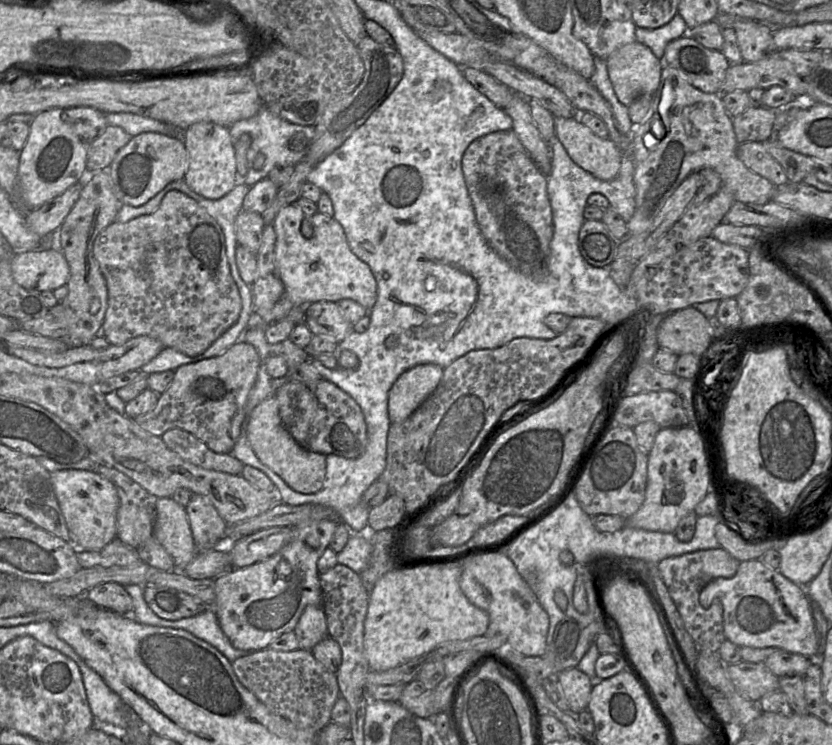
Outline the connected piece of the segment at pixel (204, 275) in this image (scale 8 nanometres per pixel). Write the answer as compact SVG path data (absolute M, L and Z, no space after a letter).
M172 190L168 192L162 199L159 208L152 214L139 216L126 223L120 223L115 221L111 223L102 232L100 232L98 236L95 238L93 242L93 256L97 261L99 268L106 280L108 302L107 302L107 309L104 315L104 321L101 328L101 333L110 345L121 345L131 338L147 335L159 340L164 345L165 348L173 348L187 356L194 357L203 353L208 347L210 347L224 332L226 332L233 324L237 322L240 316L241 309L242 309L241 297L240 297L237 285L230 272L229 263L226 257L225 239L224 239L224 235L221 230L221 227L215 221L215 219L212 216L210 216L208 212L203 207L201 207L194 199L190 198L189 196L187 196L186 194L180 191Z

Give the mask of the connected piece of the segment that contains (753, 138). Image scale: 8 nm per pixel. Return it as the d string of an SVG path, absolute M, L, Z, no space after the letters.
M749 107L733 117L733 128L738 144L764 142L774 138L774 122L777 110L768 107Z

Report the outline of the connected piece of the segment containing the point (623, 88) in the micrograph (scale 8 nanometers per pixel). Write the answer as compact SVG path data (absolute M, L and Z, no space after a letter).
M637 41L624 45L606 59L618 100L629 107L639 96L654 95L660 85L662 60Z

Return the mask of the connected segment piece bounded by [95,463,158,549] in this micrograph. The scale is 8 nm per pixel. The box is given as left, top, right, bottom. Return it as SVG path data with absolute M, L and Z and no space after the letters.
M97 463L95 472L116 488L119 507L116 517L117 537L125 545L137 549L154 537L157 497L123 473Z

